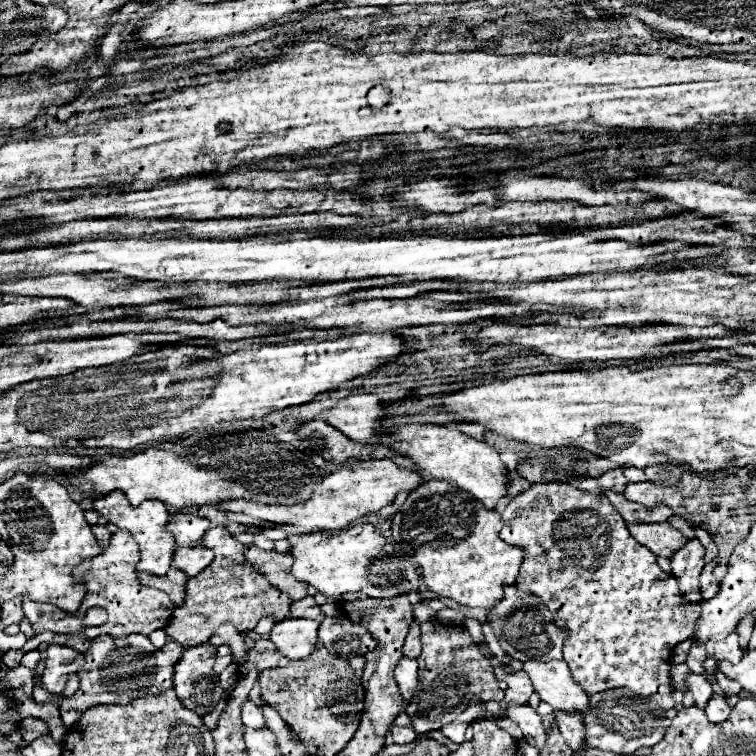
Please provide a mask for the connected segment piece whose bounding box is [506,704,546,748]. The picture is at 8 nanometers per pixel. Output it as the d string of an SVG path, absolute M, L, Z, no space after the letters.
M510 704L506 708L506 716L520 726L524 738L532 746L536 746L536 748L544 746L546 732L544 732L544 726L542 726L542 718L530 704Z

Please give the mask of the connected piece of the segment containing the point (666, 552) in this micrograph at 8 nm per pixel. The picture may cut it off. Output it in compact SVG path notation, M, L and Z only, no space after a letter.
M668 522L664 524L628 524L630 534L650 548L656 556L670 558L680 546L686 544L686 538L680 530L672 528Z

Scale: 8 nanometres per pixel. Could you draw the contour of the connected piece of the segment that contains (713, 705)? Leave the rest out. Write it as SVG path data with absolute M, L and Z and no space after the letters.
M712 694L712 700L708 700L708 704L706 704L706 716L708 716L710 722L724 722L724 720L728 720L730 710L732 708L728 706L726 698L720 696L720 694Z

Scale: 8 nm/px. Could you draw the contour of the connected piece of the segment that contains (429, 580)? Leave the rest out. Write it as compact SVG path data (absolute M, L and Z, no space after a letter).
M490 508L488 512L476 512L476 524L464 540L456 544L444 544L444 548L428 548L428 544L416 544L414 560L420 568L420 576L428 590L440 598L450 598L464 606L492 608L504 596L504 584L514 584L524 552L498 538L502 528L500 512Z

